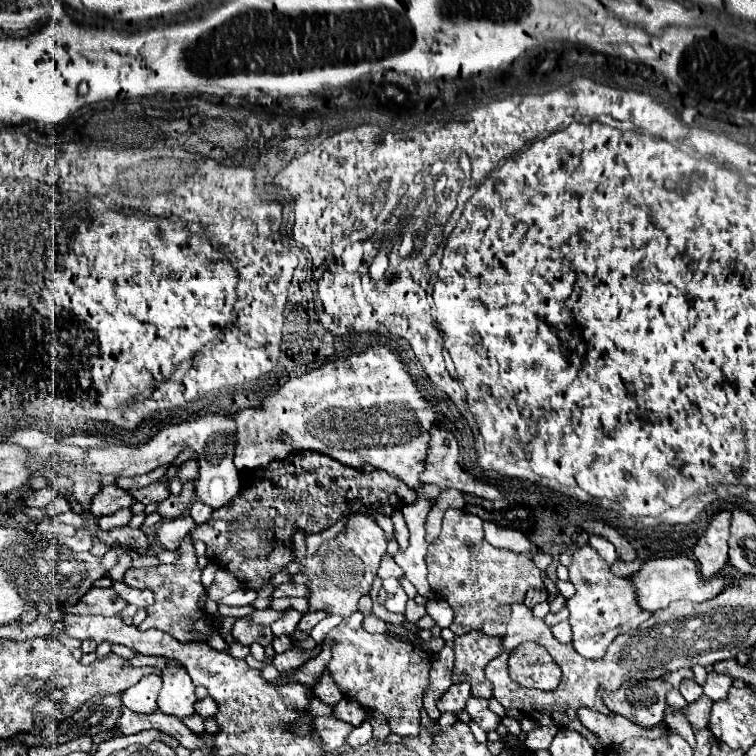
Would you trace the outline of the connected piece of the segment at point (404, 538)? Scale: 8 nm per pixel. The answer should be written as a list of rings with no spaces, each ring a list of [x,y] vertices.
[[[393,510],[391,518],[393,518],[393,524],[395,524],[395,538],[397,538],[399,546],[401,548],[407,548],[407,544],[409,544],[409,530],[407,530],[407,524],[405,524],[403,514],[399,510]]]

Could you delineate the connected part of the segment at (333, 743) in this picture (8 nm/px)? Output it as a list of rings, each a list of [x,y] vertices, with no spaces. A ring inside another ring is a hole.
[[[309,716],[309,724],[313,724],[313,732],[317,732],[321,736],[321,748],[325,748],[325,752],[337,752],[345,746],[347,734],[353,730],[351,724],[337,720],[333,716],[321,716],[321,718],[311,718]]]

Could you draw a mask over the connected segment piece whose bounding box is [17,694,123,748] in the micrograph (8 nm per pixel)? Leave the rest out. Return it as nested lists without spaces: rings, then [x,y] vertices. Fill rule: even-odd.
[[[123,694],[117,696],[93,696],[87,700],[69,720],[63,720],[59,728],[45,728],[39,736],[33,734],[17,734],[17,740],[25,742],[25,746],[47,746],[49,742],[61,744],[79,736],[97,736],[101,732],[109,732],[115,728],[121,718],[121,702]]]

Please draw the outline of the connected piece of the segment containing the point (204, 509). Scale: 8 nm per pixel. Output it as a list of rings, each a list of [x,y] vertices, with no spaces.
[[[195,500],[195,502],[191,504],[191,508],[189,508],[189,516],[195,520],[195,524],[203,524],[205,520],[209,520],[211,512],[213,512],[213,510],[211,510],[207,504],[201,504],[199,500]]]

